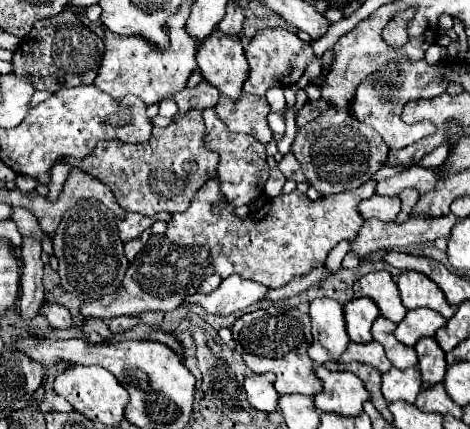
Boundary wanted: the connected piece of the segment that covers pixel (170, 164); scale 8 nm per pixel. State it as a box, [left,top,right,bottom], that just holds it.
[65,111,219,217]

